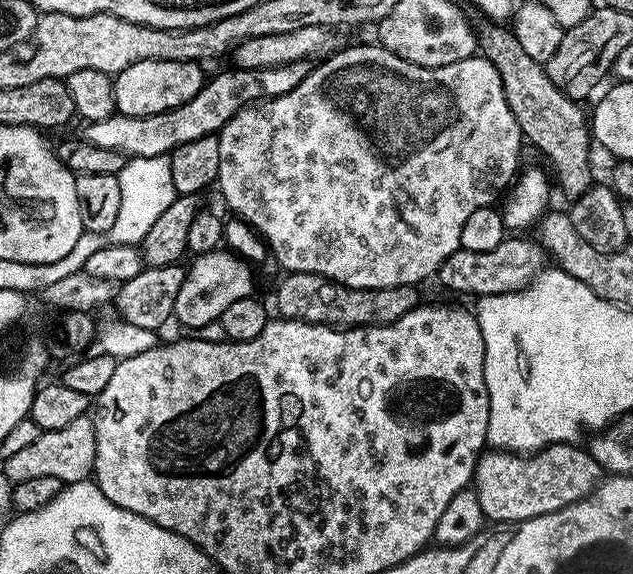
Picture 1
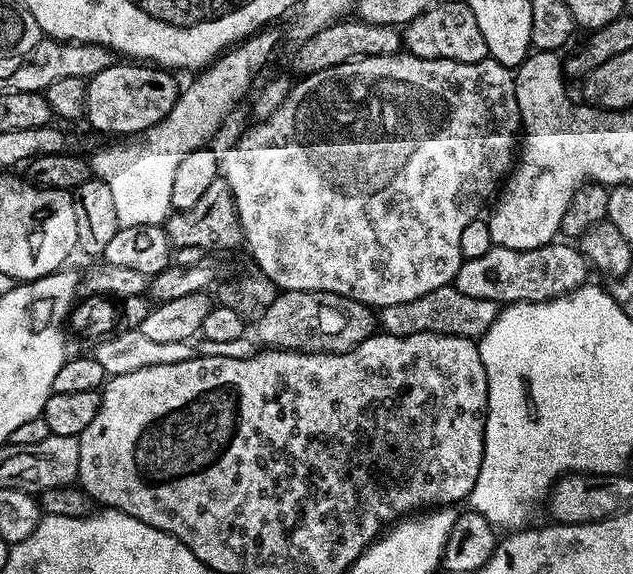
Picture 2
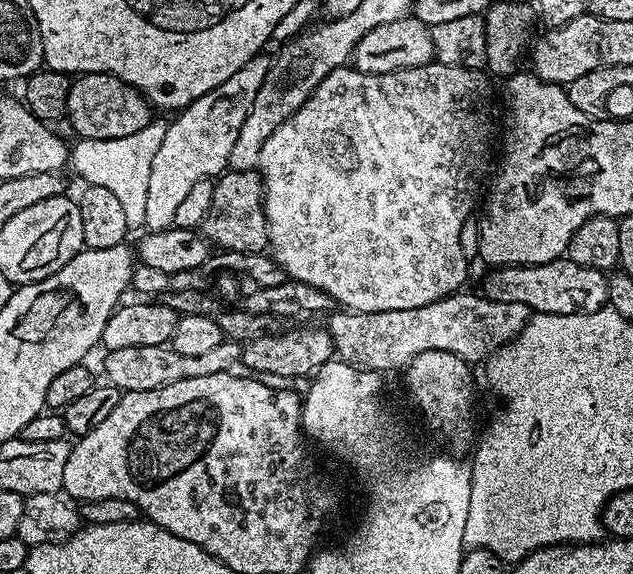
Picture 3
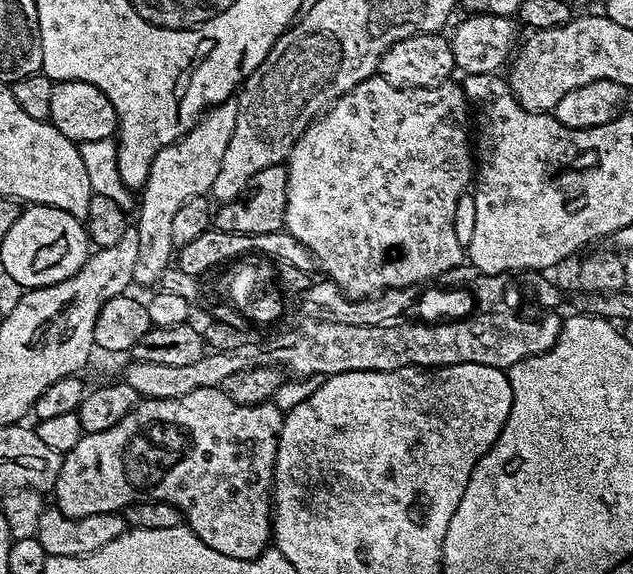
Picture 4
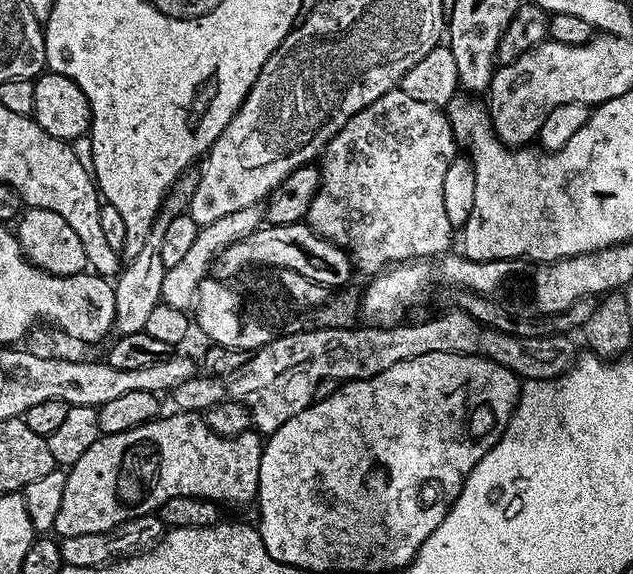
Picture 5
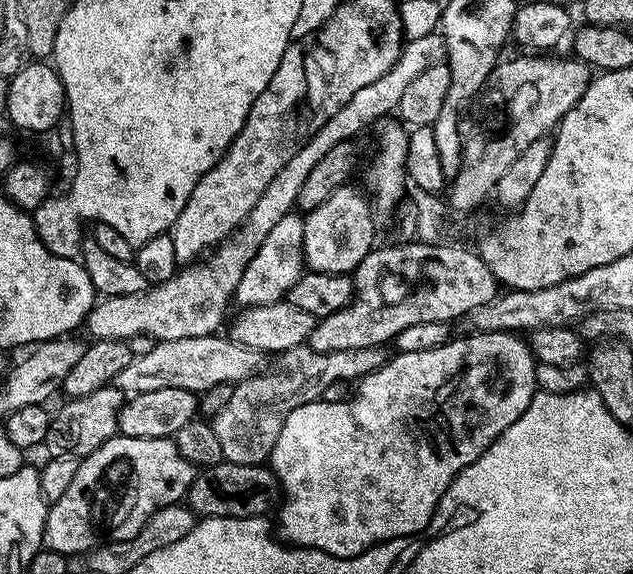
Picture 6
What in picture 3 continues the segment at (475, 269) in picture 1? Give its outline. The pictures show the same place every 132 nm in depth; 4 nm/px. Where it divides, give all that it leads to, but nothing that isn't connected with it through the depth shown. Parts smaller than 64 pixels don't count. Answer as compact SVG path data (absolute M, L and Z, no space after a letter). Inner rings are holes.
M561 258L551 260L545 264L510 264L496 266L484 280L483 295L494 302L522 302L536 314L558 314L569 316L570 314L590 314L608 304L608 276L603 272L594 270L590 266L578 266L578 262Z

